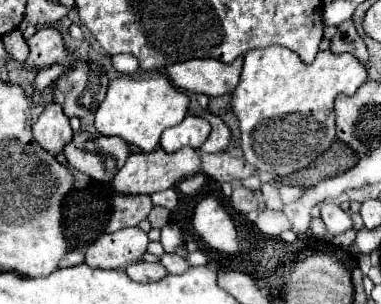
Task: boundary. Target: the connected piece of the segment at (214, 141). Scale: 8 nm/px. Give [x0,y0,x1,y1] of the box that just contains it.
[190,111,230,153]

